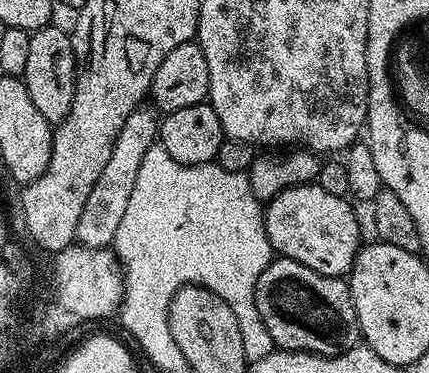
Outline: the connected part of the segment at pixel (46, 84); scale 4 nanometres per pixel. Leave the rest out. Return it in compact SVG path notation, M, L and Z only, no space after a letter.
M57 23L44 25L42 29L30 32L31 48L27 54L27 67L23 80L31 103L41 112L43 119L56 127L71 111L71 99L75 99L75 79L77 78L77 60L73 50L73 38L57 26Z

